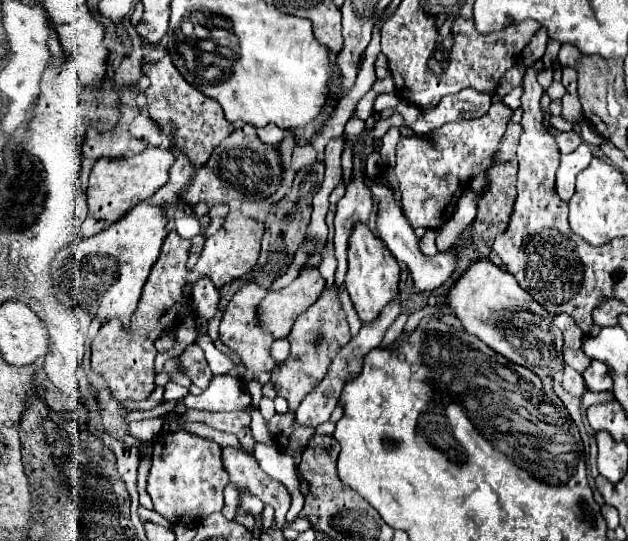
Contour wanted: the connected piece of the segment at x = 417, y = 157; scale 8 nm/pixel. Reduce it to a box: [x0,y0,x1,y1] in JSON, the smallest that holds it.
[395,101,513,229]

